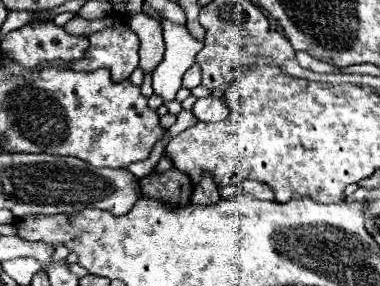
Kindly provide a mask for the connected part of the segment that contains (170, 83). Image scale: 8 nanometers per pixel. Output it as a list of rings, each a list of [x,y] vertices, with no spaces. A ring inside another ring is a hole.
[[[164,19],[162,27],[166,53],[162,63],[152,73],[152,89],[164,99],[164,103],[168,103],[180,89],[182,75],[194,63],[194,57],[202,49],[202,43],[196,41],[184,25],[174,25],[172,21]]]

